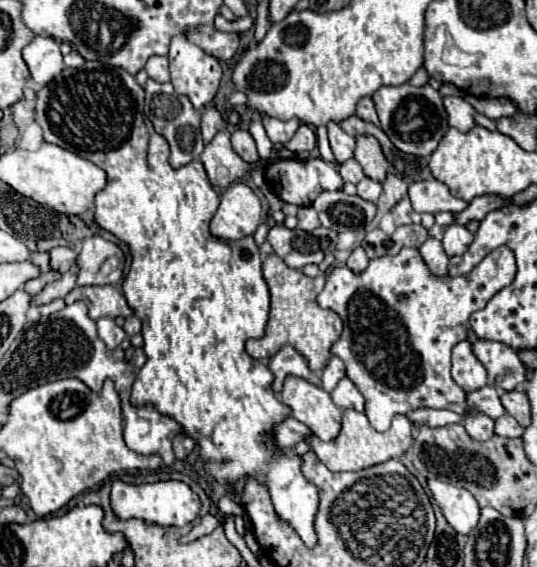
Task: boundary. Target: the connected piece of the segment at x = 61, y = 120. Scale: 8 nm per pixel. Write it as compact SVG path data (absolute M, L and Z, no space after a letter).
M96 60L94 62L84 62L84 66L80 66L80 68L64 68L54 80L50 80L46 86L42 86L36 92L36 122L40 124L40 128L44 132L44 140L50 142L50 144L62 146L62 148L66 148L66 150L70 150L70 152L94 162L98 168L102 168L108 174L106 188L102 192L98 192L98 196L96 196L94 218L96 218L96 224L102 230L112 232L118 240L126 242L128 248L130 248L132 264L130 264L130 272L124 278L122 290L124 290L124 296L126 296L130 308L134 310L134 314L142 320L142 336L144 336L144 352L146 352L146 364L136 374L136 382L132 386L132 404L152 402L162 414L168 414L168 416L176 418L182 424L184 432L198 442L200 458L204 460L204 468L218 482L230 486L242 476L254 476L254 478L266 482L276 512L282 516L282 520L286 520L286 522L290 522L294 526L294 530L298 532L298 536L304 540L306 546L314 546L316 544L316 536L314 536L312 522L314 522L314 512L318 510L318 490L302 476L302 472L300 472L300 466L302 466L300 456L296 456L296 454L294 456L276 454L274 444L266 442L270 438L272 426L278 420L284 420L286 416L290 416L290 408L286 408L276 398L276 394L272 392L270 384L272 384L274 376L268 370L268 366L258 362L258 360L254 360L254 358L250 358L246 354L246 350L244 350L244 342L248 338L260 338L264 334L264 328L266 328L266 322L268 322L268 308L270 308L270 292L268 292L266 280L262 276L262 262L260 262L258 246L254 244L252 236L248 236L246 240L228 242L228 240L218 240L216 236L210 234L208 224L210 224L210 218L216 212L216 206L220 204L220 200L218 200L218 194L214 192L214 188L208 182L206 170L202 168L202 164L198 160L192 160L190 164L186 164L182 168L172 168L170 162L168 162L168 142L166 142L164 136L160 136L154 130L152 122L144 116L142 106L144 106L144 88L136 82L136 78L124 68L114 68L114 66L96 62Z

